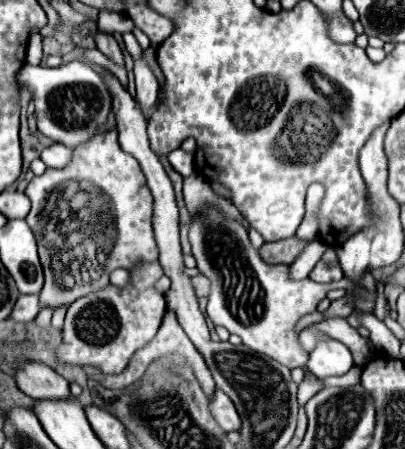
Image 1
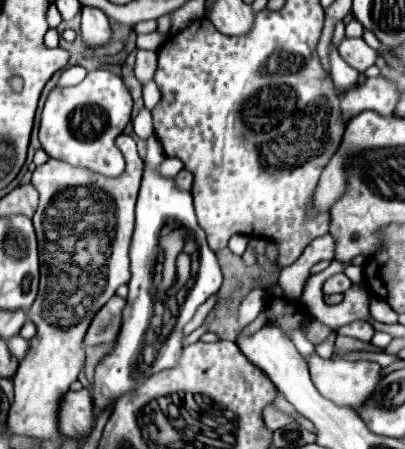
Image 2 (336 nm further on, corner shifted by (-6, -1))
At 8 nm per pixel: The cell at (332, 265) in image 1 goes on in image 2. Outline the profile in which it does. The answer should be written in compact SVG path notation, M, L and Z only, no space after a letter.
M340 272L340 274L330 276L330 278L324 282L322 292L324 292L324 294L344 294L350 286L352 286L350 278L348 278L346 274L342 274L342 272Z

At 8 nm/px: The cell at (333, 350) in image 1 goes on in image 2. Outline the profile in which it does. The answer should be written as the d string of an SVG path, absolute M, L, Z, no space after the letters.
M312 354L308 358L308 368L310 368L310 376L312 376L314 386L318 388L318 392L324 398L332 400L338 406L352 408L354 412L358 412L364 406L364 402L370 398L370 394L376 390L376 386L380 382L380 372L382 372L382 368L376 362L366 362L366 360L348 362L342 358L324 360L318 354Z

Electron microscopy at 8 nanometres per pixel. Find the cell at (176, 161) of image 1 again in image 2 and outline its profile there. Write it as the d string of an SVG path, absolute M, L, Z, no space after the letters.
M164 158L162 164L156 168L156 172L158 172L160 176L164 176L164 178L174 178L182 168L184 168L182 162L178 162L176 158Z

